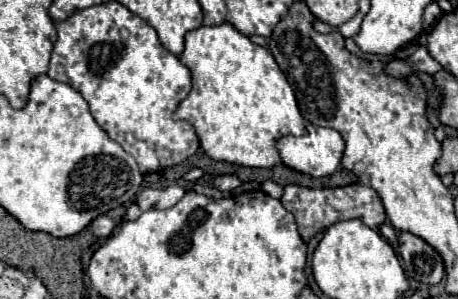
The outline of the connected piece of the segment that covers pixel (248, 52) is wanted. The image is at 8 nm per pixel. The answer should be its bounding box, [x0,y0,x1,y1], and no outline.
[173,23,305,167]

